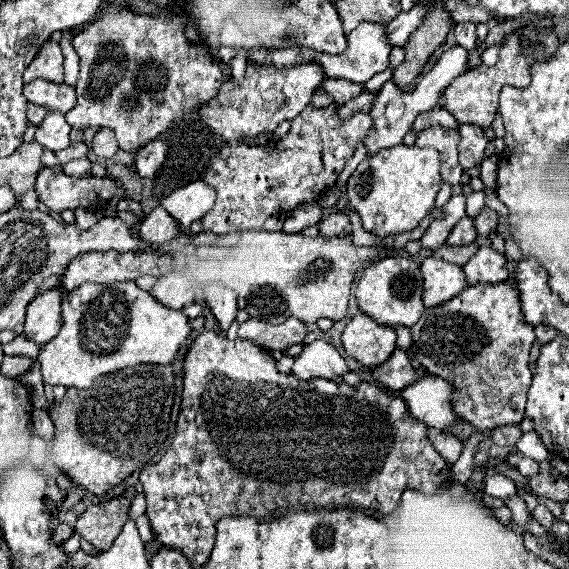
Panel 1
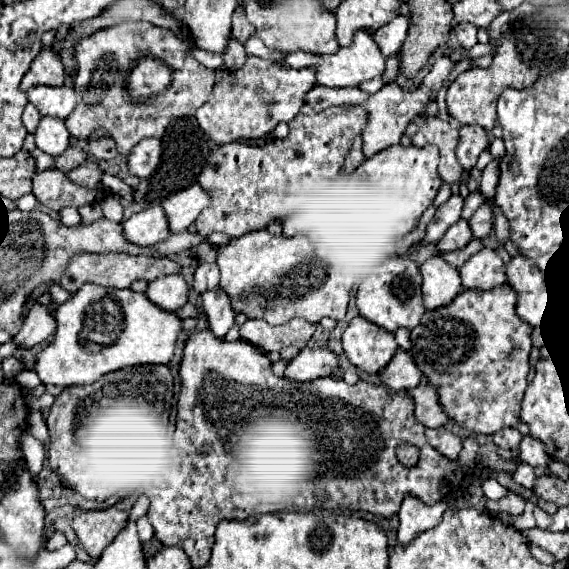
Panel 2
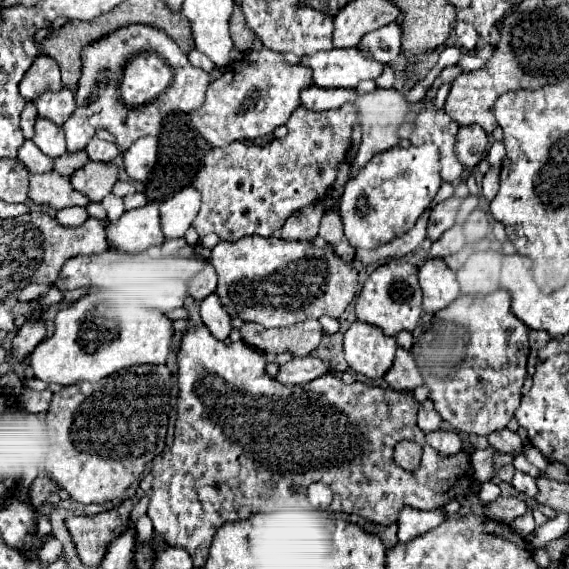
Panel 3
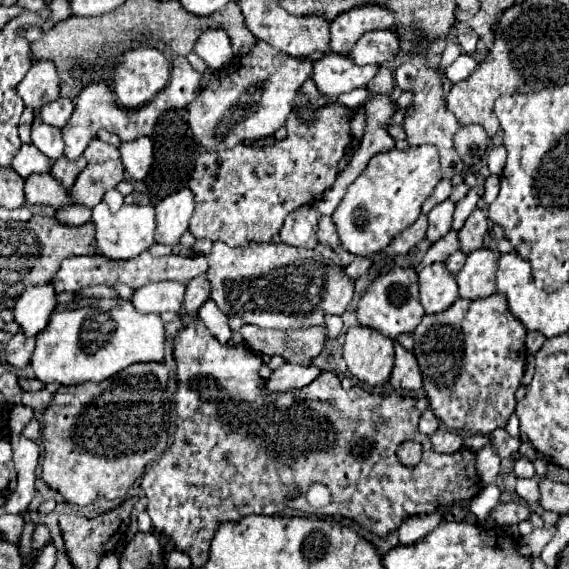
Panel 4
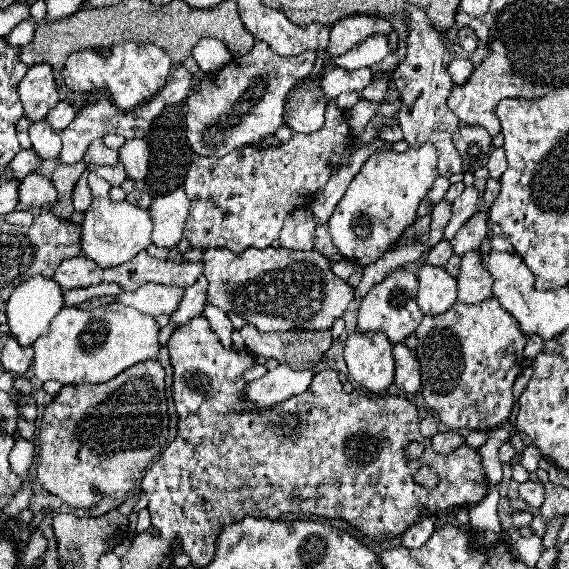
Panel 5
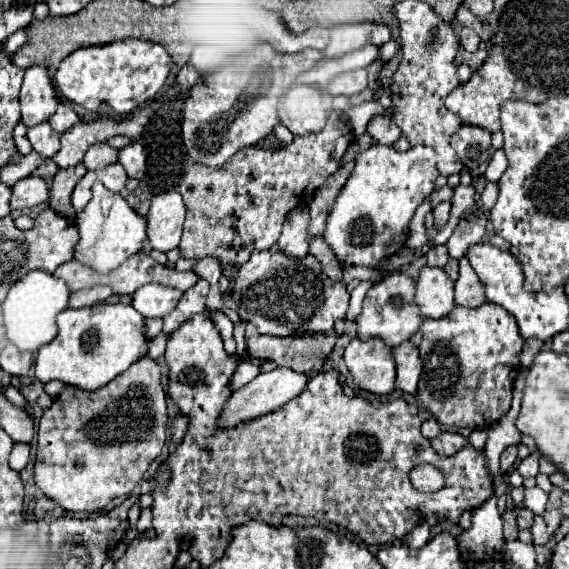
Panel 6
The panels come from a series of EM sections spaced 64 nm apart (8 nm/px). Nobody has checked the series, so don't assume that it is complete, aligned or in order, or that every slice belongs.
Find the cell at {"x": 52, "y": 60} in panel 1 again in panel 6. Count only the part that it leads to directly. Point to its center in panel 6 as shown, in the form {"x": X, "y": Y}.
{"x": 39, "y": 101}

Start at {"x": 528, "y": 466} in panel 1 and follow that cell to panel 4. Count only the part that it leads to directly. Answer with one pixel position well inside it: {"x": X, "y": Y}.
{"x": 529, "y": 489}

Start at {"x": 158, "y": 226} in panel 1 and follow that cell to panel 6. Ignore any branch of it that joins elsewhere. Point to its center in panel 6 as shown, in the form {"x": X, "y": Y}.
{"x": 111, "y": 232}

